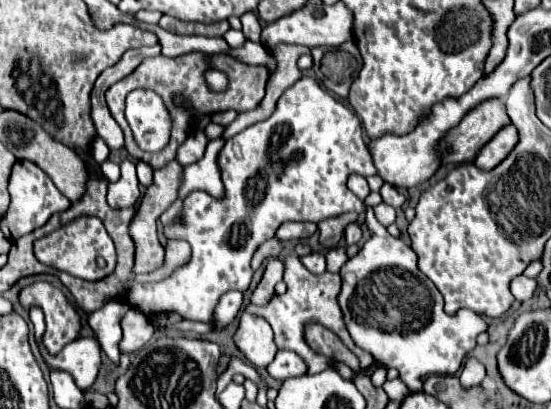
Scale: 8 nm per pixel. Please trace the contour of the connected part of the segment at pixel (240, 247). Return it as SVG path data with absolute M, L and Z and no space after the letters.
M302 77L284 95L278 99L272 117L260 121L242 133L226 141L218 153L218 169L226 187L224 199L214 199L204 191L192 191L184 199L182 221L174 227L166 227L164 233L168 239L184 239L192 245L192 259L188 265L174 271L172 277L160 283L132 283L130 293L126 295L128 303L138 307L144 315L154 311L176 311L184 319L210 321L214 319L214 309L220 297L228 291L246 291L252 281L252 255L268 239L276 235L276 229L286 221L322 221L330 217L340 217L348 211L362 213L364 203L346 187L346 181L352 173L374 175L376 167L366 151L366 141L362 133L360 119L352 109L336 101L326 93L314 79Z

